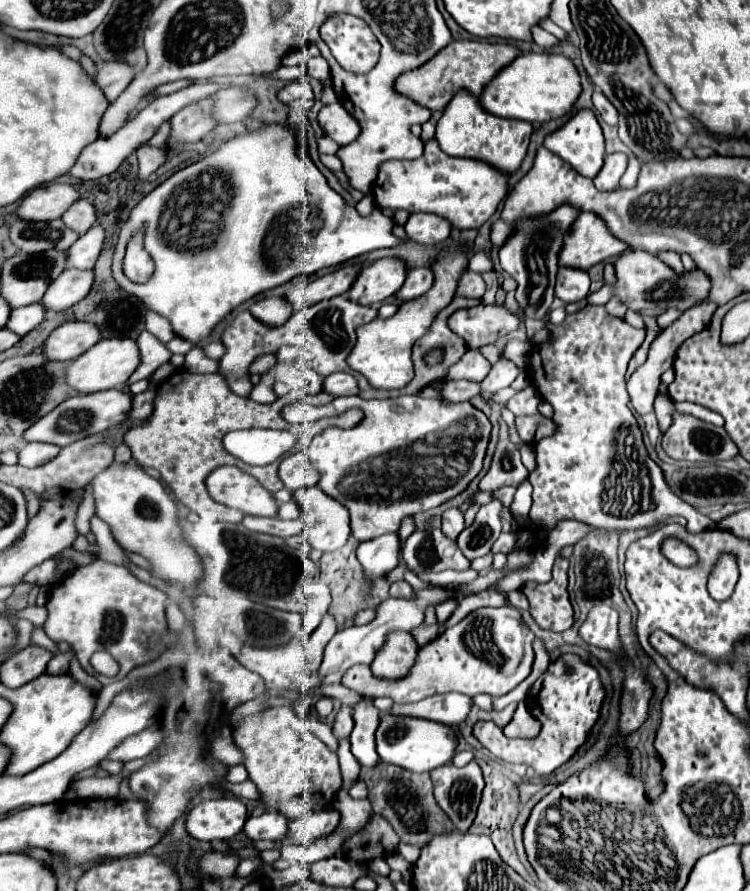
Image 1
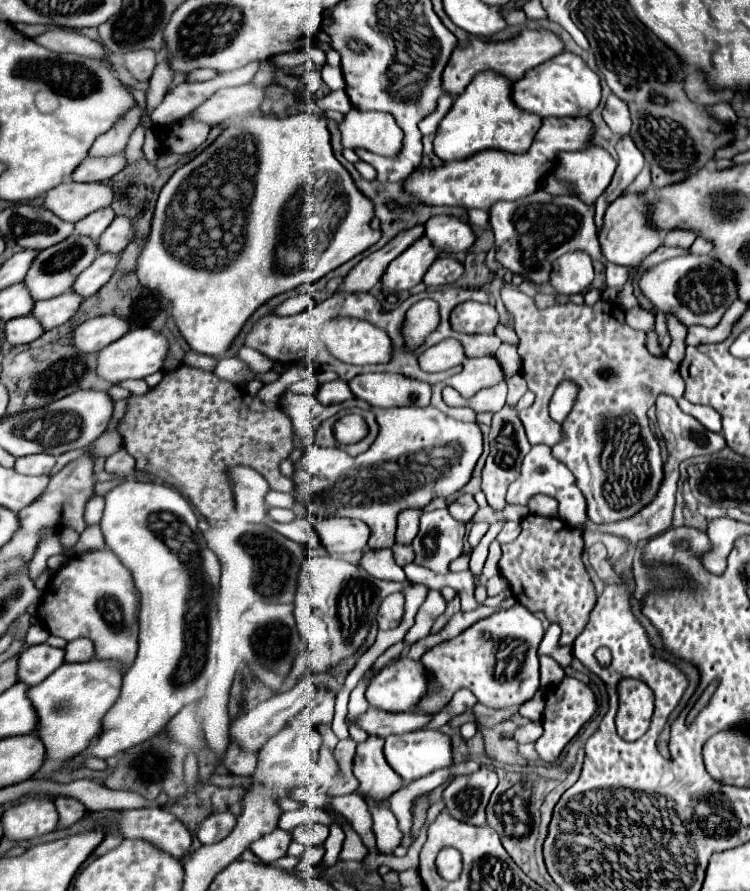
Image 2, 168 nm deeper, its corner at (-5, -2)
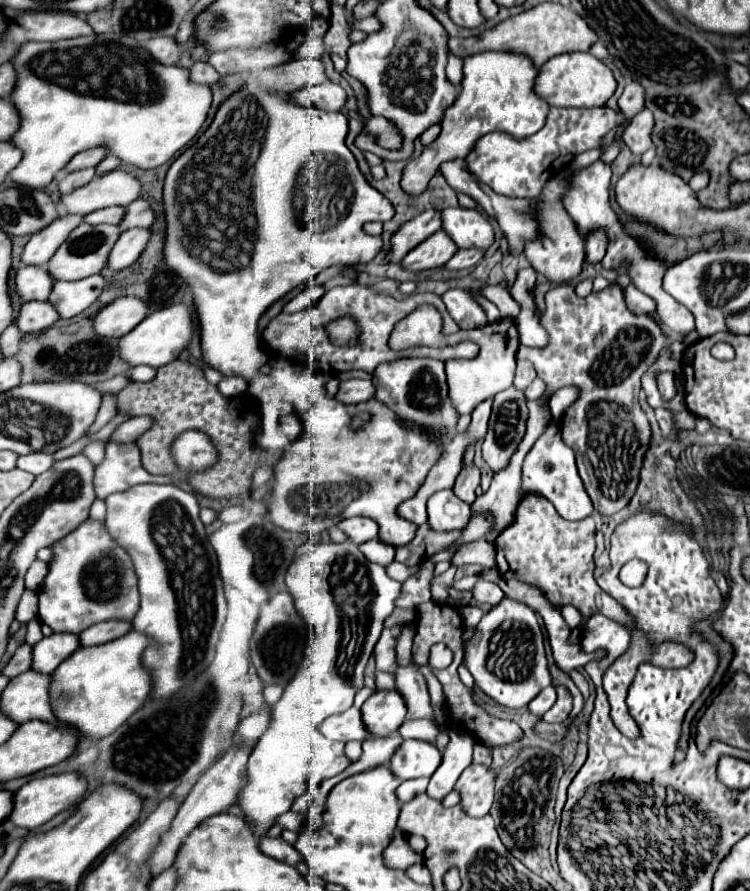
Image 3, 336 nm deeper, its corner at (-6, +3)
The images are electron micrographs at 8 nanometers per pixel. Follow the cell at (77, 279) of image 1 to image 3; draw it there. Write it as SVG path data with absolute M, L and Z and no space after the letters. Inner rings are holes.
M128 229L128 231L124 231L118 237L116 245L112 247L110 257L106 261L106 267L116 273L116 271L132 265L138 259L140 251L144 251L148 237L150 237L148 229Z

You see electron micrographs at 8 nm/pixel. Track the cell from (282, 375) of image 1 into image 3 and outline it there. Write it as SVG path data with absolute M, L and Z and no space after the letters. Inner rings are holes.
M344 379L340 381L338 393L334 399L340 403L360 403L374 397L374 387L370 379Z

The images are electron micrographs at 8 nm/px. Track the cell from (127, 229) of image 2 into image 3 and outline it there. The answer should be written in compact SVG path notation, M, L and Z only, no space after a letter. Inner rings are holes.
M136 199L134 203L130 203L126 207L126 215L120 221L120 231L128 231L132 227L140 227L140 229L148 229L154 221L154 213L150 209L150 205L142 199Z

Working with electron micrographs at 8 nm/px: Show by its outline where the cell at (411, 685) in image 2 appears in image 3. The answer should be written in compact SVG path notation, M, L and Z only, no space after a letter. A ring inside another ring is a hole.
M374 689L372 697L362 705L364 723L372 727L374 737L394 733L406 719L406 701L396 689Z

